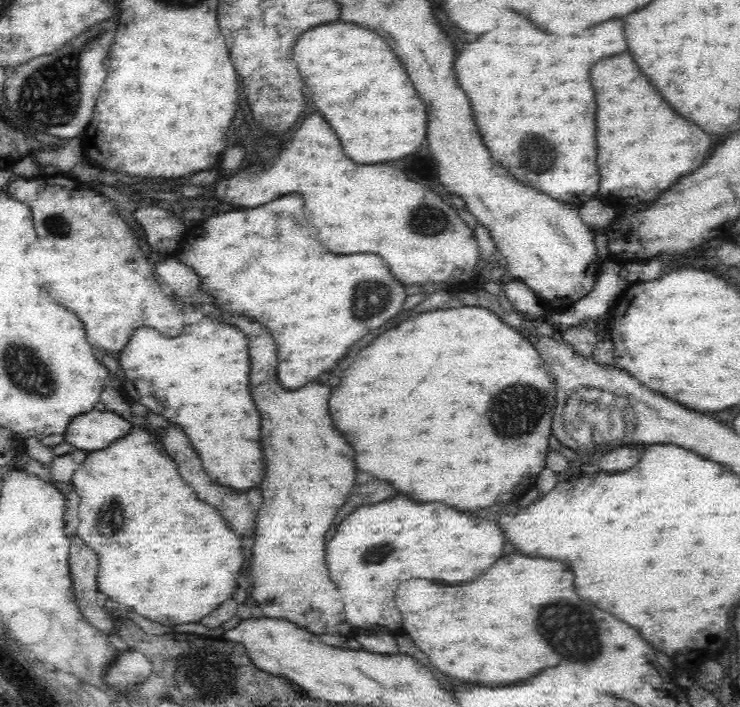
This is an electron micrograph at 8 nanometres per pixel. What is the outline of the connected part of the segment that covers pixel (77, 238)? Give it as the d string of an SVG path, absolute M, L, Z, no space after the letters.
M43 175L35 179L11 180L7 188L8 193L10 193L14 199L26 203L26 205L32 209L34 226L36 226L40 247L36 246L34 249L28 250L28 254L32 256L32 264L36 264L36 266L34 266L34 268L36 268L34 272L38 274L38 284L44 286L44 288L40 288L40 292L38 292L38 288L36 288L36 294L40 294L40 296L48 294L48 296L52 296L60 306L66 306L68 310L72 310L74 314L78 314L78 318L80 318L80 320L84 322L84 326L86 326L88 342L94 344L94 346L104 348L109 354L112 354L112 352L120 352L120 350L126 346L126 342L130 340L130 336L134 334L134 330L140 328L140 326L152 326L152 328L156 328L158 332L162 332L162 334L168 336L168 338L170 338L170 336L176 336L176 334L182 334L182 332L184 332L184 326L186 326L186 322L188 322L186 313L176 307L176 303L174 303L174 299L172 299L170 295L166 296L166 294L162 292L162 286L156 282L156 278L154 278L154 274L152 274L152 266L150 266L150 264L142 258L142 254L140 254L140 246L138 246L138 241L134 238L132 230L130 230L130 223L124 221L124 218L120 216L120 212L118 212L119 209L114 202L106 197L106 195L101 194L91 187L78 186L68 189L68 187L56 185L54 182L56 182L54 176Z

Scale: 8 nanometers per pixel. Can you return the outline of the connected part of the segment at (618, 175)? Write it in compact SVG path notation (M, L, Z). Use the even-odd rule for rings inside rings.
M628 50L598 60L592 66L592 86L598 102L596 140L598 140L598 166L602 174L600 194L604 198L620 206L634 206L638 202L656 200L660 194L664 194L664 190L670 190L682 176L692 174L696 168L700 168L706 162L708 152L712 148L712 138L704 134L700 128L696 128L694 124L686 122L664 102L664 98L660 98L660 92L648 82L648 78L636 66Z

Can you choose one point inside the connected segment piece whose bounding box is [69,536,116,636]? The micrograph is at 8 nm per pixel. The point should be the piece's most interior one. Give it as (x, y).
(83, 562)

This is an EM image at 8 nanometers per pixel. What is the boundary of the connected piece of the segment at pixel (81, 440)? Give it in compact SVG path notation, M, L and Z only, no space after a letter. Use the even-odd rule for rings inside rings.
M92 409L72 418L63 432L65 442L83 451L102 450L131 429L131 421L109 409Z

